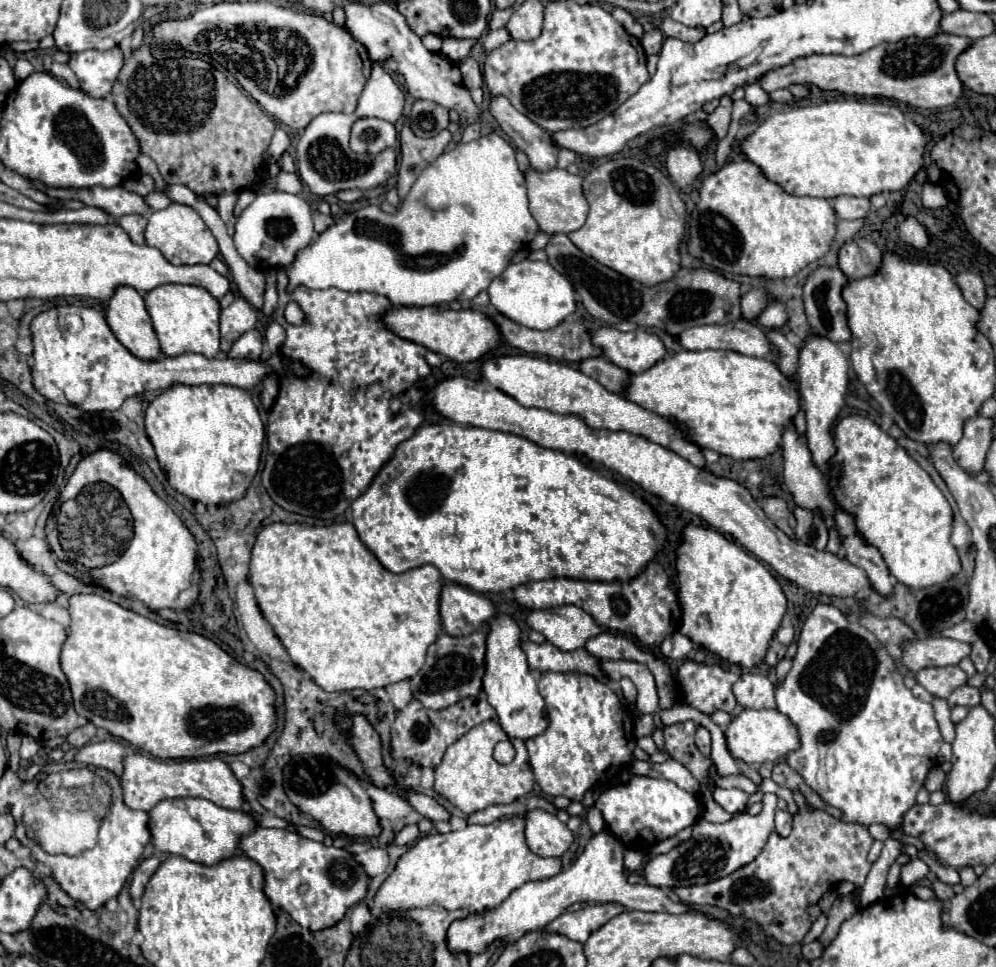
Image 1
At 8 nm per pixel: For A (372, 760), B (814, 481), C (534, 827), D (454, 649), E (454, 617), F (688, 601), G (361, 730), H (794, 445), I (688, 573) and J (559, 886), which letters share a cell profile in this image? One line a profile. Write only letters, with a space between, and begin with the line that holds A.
A G
B H
C
D
E
F I
J

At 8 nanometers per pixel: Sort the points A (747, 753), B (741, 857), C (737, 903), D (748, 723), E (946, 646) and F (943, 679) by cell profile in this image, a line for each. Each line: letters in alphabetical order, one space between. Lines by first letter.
A D
B
C
E
F

